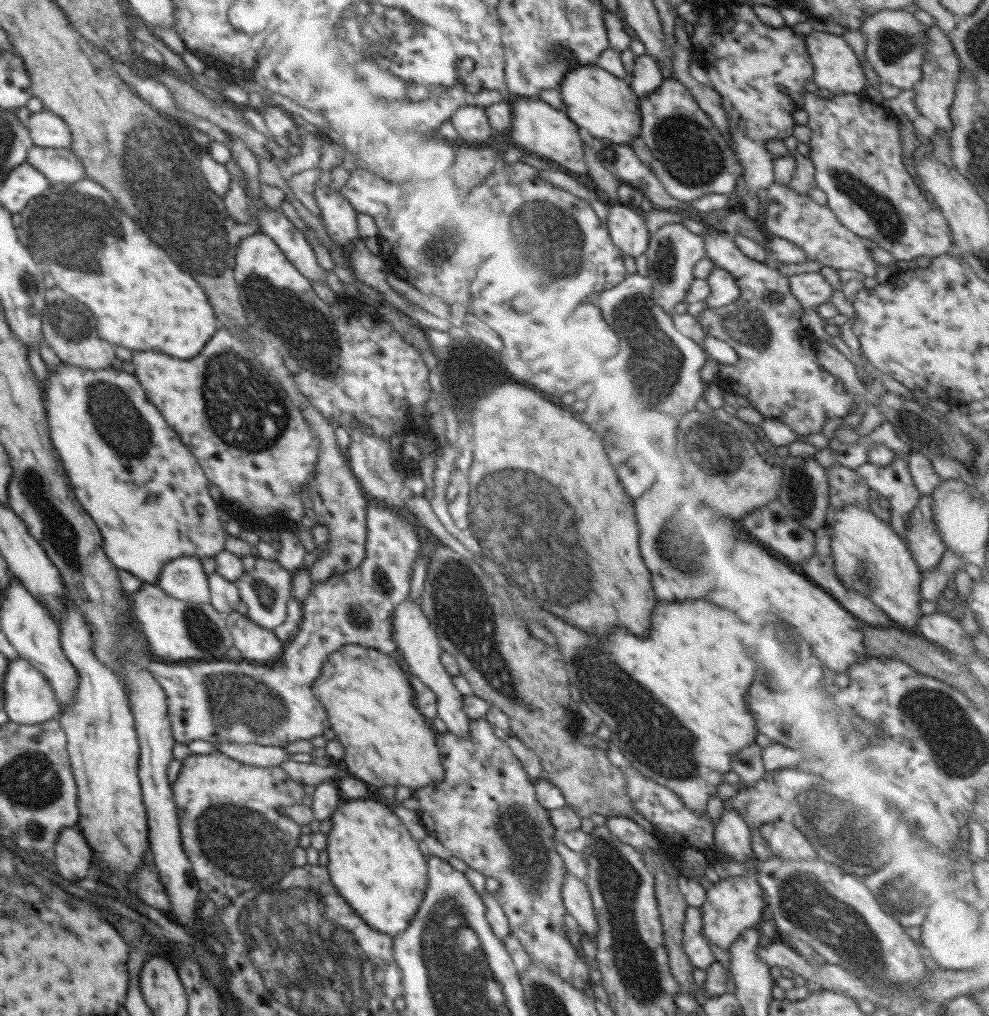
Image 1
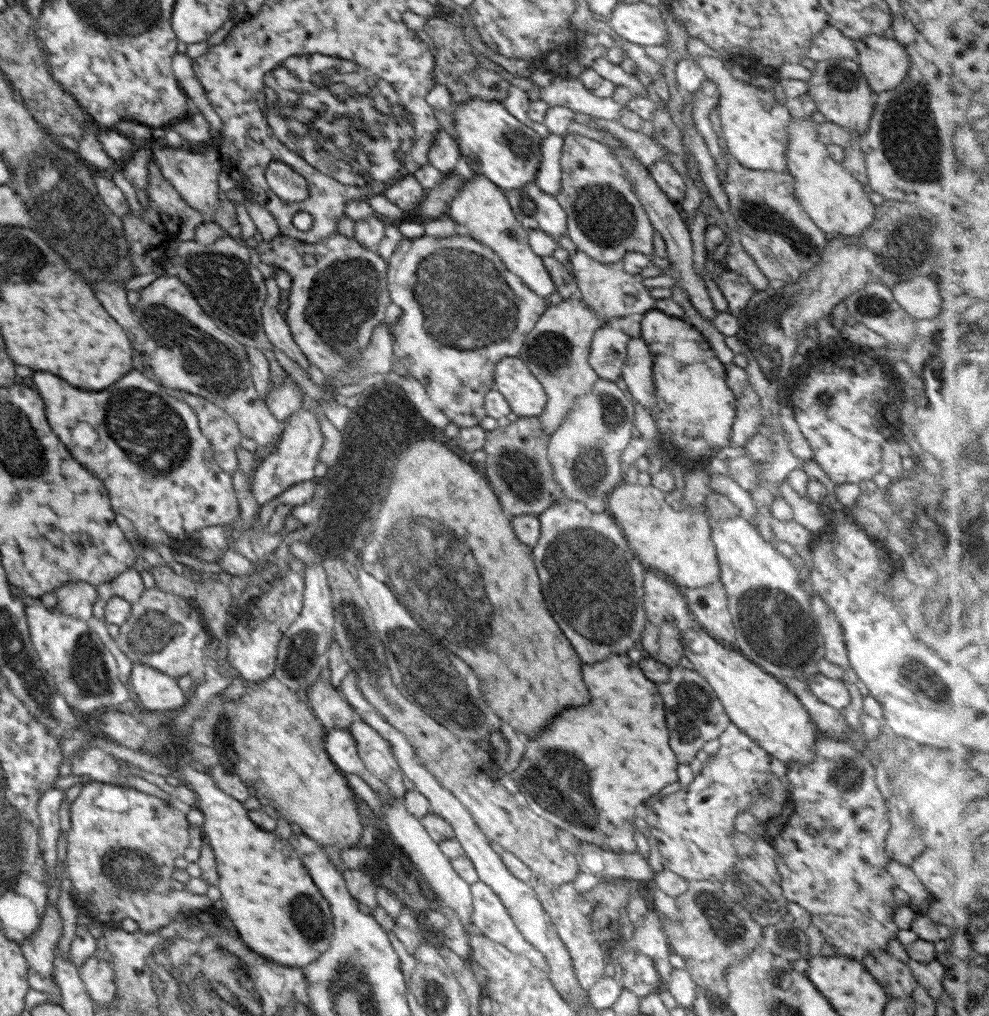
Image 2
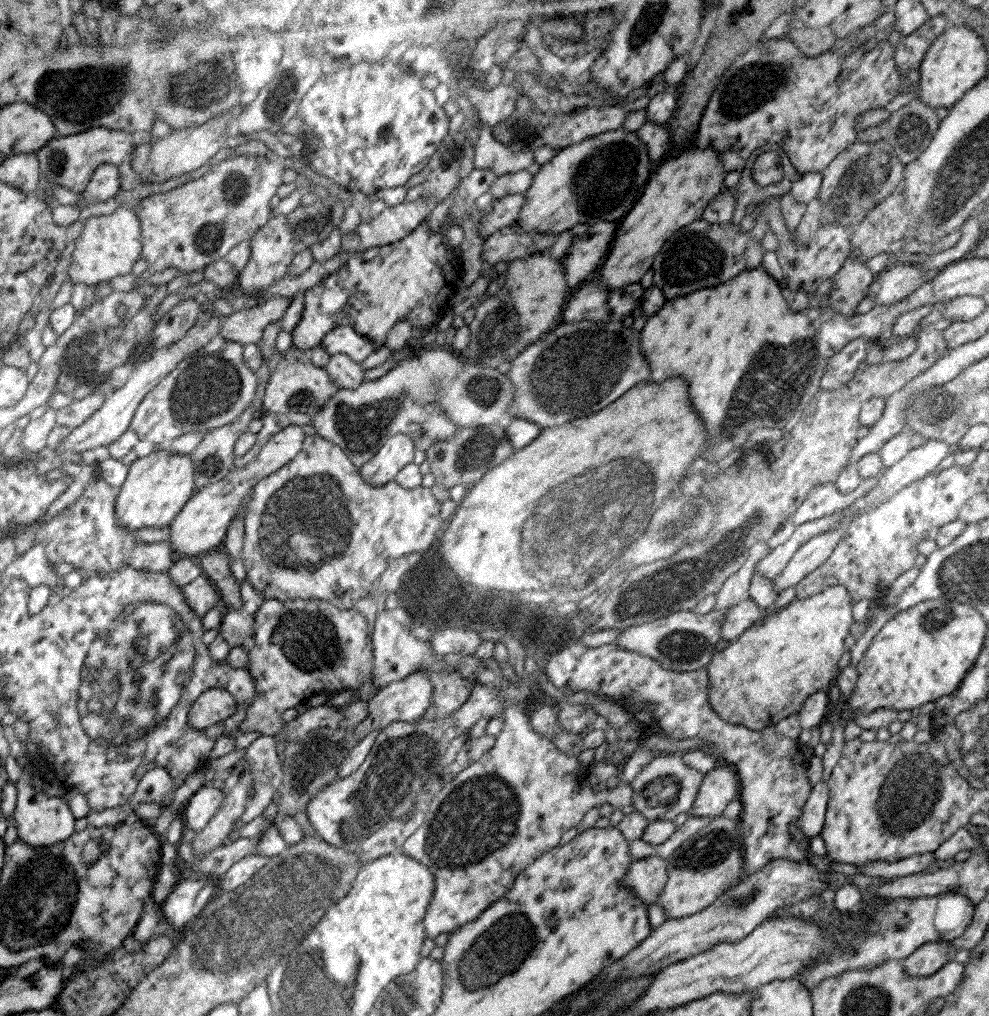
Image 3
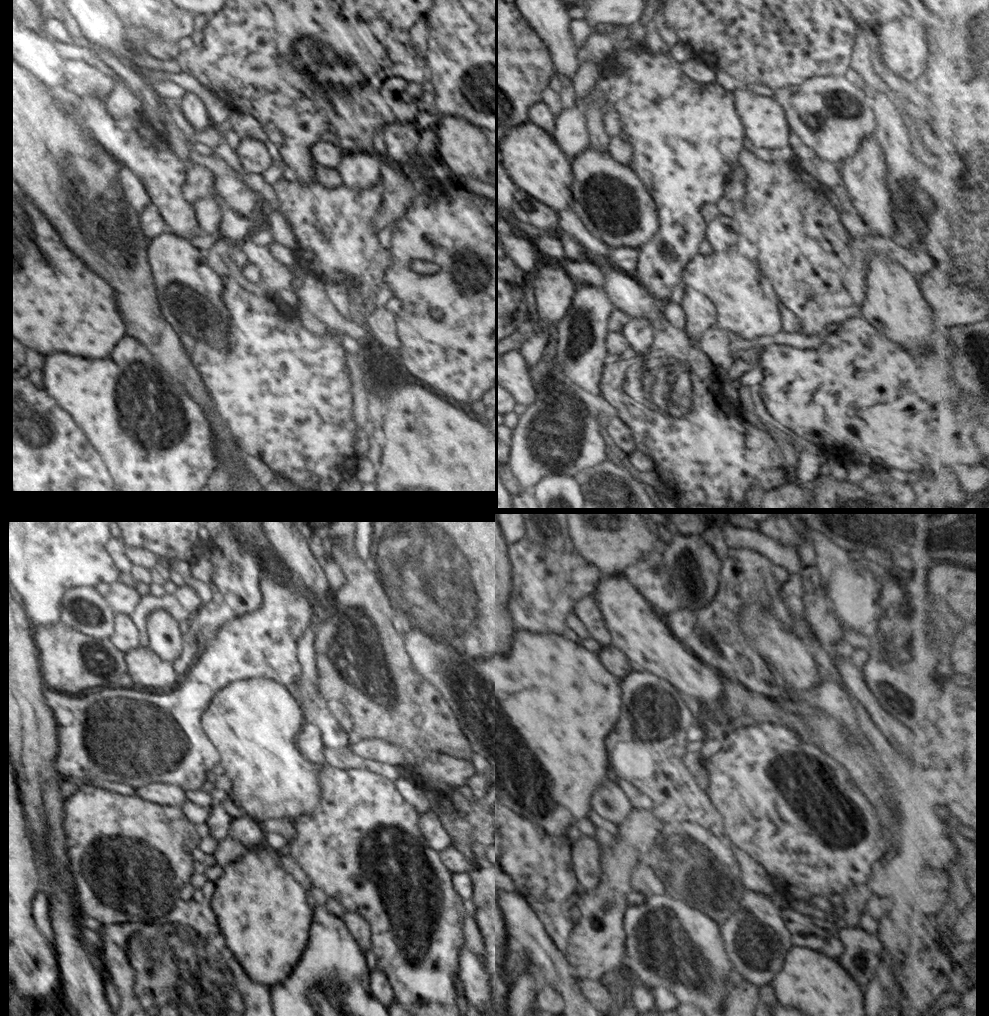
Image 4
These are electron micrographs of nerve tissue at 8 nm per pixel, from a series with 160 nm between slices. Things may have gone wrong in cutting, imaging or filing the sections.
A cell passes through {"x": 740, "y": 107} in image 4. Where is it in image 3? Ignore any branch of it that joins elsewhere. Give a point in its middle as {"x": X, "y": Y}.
{"x": 108, "y": 245}

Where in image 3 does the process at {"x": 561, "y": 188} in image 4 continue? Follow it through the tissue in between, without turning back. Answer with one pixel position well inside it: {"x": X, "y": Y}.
{"x": 159, "y": 484}

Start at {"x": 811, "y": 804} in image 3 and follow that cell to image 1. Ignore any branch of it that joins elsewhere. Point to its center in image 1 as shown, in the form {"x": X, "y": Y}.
{"x": 257, "y": 755}

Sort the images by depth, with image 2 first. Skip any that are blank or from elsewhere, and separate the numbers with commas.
2, 3, 1, 4

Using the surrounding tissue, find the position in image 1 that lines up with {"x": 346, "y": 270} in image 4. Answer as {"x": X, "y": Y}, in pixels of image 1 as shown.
{"x": 433, "y": 261}

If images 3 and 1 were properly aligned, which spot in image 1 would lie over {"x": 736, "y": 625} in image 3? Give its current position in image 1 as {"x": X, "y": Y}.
{"x": 416, "y": 678}

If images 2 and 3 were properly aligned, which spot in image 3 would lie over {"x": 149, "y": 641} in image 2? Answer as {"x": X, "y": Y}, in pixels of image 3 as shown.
{"x": 675, "y": 804}

